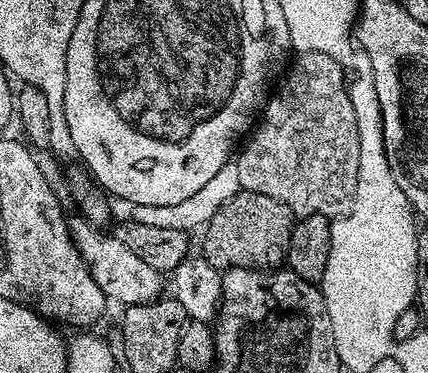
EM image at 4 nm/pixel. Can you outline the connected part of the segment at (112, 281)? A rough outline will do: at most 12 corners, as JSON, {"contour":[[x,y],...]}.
{"contour":[[78,213],[68,226],[107,300],[152,303],[163,272],[105,239]]}

